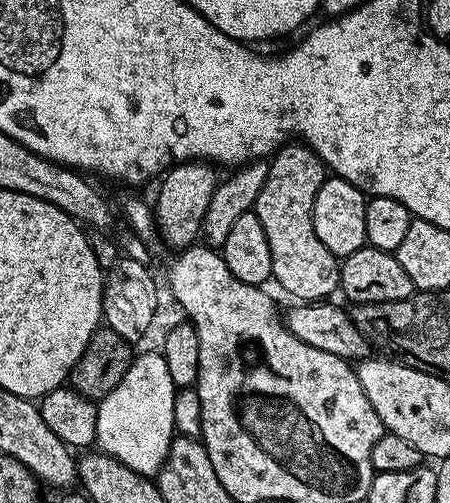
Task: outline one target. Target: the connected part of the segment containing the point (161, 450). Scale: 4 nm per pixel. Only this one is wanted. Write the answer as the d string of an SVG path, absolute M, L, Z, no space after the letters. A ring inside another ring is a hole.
M157 352L157 354L141 354L138 353L133 359L131 368L127 368L127 376L123 376L123 380L119 380L116 386L106 398L100 399L97 406L97 441L96 445L99 447L100 453L110 454L115 460L119 460L123 464L127 464L127 468L131 468L131 472L142 474L144 478L153 478L161 471L161 466L169 459L169 449L175 437L175 400L178 394L179 387L171 380L171 372L167 369L167 360L164 353Z

